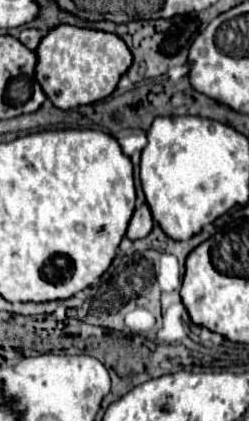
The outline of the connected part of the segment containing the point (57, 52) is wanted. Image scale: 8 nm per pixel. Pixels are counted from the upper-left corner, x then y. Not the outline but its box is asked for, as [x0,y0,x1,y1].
[36,25,132,109]

